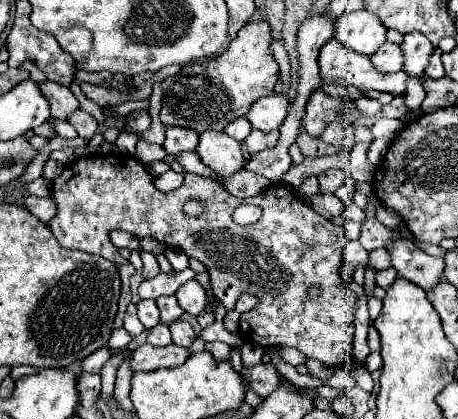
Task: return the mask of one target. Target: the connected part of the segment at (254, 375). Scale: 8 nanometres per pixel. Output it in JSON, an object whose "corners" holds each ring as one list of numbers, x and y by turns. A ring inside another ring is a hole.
{"corners":[[257,363,253,367,245,367,241,371,241,375,243,375,243,379,247,379,251,389,255,393,259,393,261,397,267,397,271,391,275,391,275,387,281,379,279,371,271,363]]}

